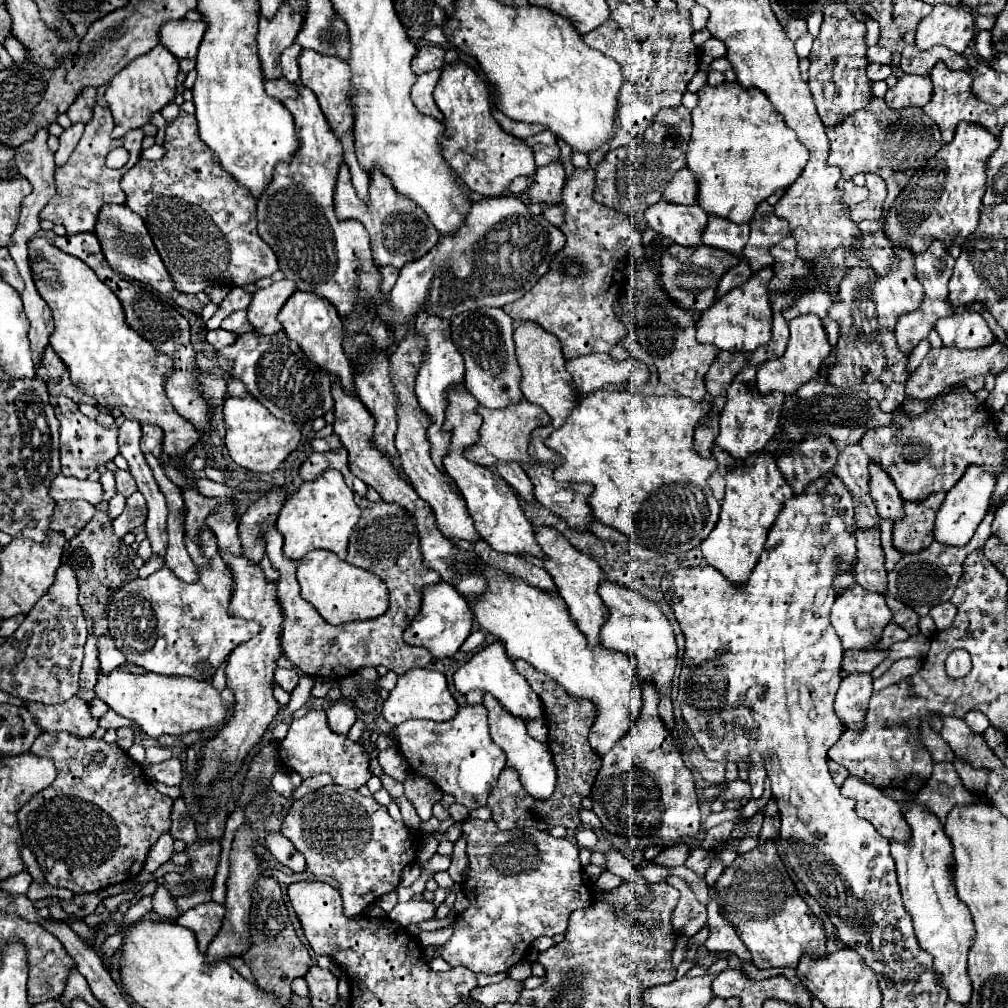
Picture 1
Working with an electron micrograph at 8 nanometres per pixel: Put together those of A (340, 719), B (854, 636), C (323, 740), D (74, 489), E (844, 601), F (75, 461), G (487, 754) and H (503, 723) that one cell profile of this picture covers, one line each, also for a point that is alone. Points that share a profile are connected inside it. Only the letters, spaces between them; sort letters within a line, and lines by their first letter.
A
B E
C
D
F
G
H

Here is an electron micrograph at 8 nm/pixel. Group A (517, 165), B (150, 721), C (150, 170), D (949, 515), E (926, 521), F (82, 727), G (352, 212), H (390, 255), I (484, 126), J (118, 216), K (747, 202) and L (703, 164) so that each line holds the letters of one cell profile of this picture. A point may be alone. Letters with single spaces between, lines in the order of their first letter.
A I
B
C
D
E
F
G H
J
K L

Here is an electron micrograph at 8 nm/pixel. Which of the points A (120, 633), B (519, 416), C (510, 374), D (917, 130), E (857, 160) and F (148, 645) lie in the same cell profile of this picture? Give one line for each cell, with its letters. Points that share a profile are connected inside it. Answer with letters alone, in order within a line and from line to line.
A F
B
C
D E

